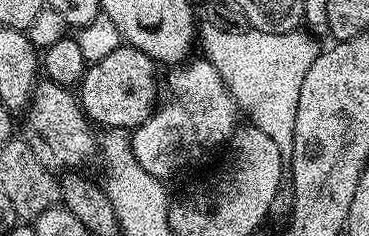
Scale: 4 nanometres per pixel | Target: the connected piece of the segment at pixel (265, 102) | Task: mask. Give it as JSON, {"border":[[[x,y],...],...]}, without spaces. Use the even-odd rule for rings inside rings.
{"border":[[[202,23],[199,28],[199,48],[202,48],[204,59],[219,70],[219,78],[233,95],[238,109],[249,115],[248,123],[252,127],[263,130],[279,146],[281,156],[287,161],[292,161],[293,147],[295,146],[295,116],[299,110],[300,91],[303,90],[303,80],[315,62],[319,45],[305,33],[305,30],[295,32],[264,32],[258,28],[246,27],[245,32],[228,32],[217,24]]]}

